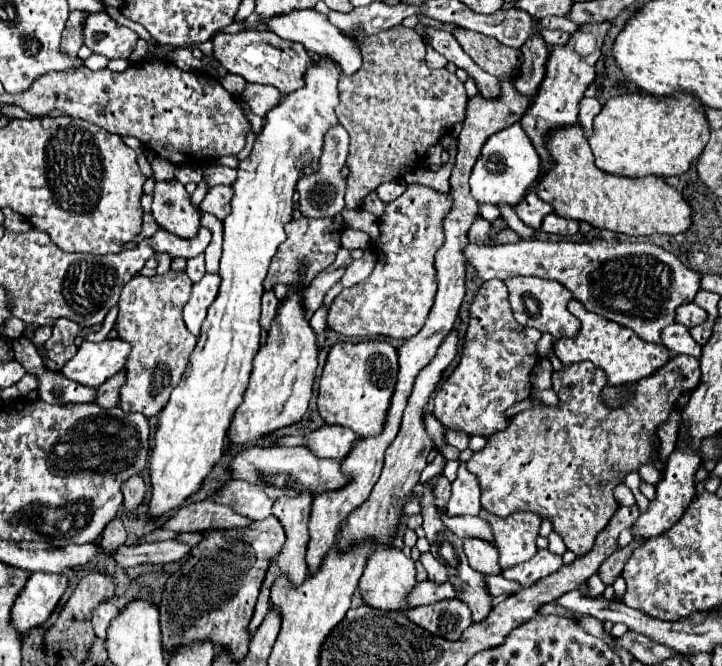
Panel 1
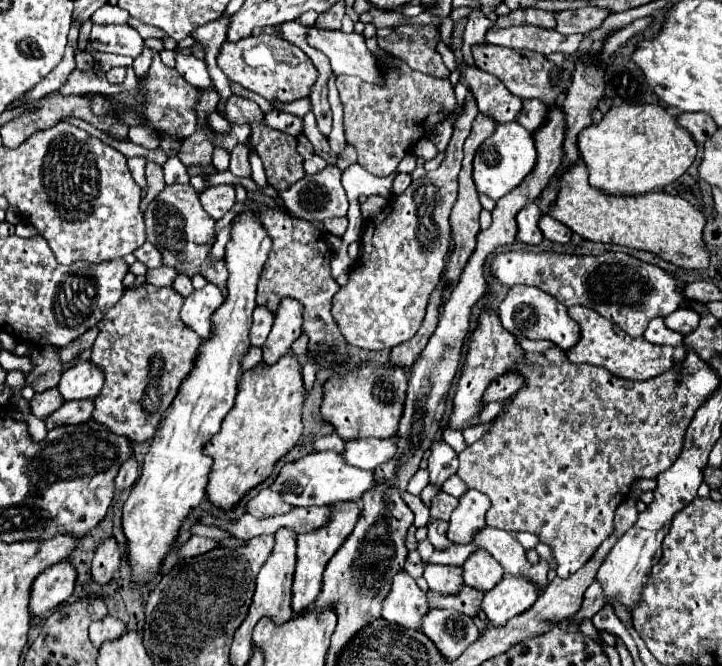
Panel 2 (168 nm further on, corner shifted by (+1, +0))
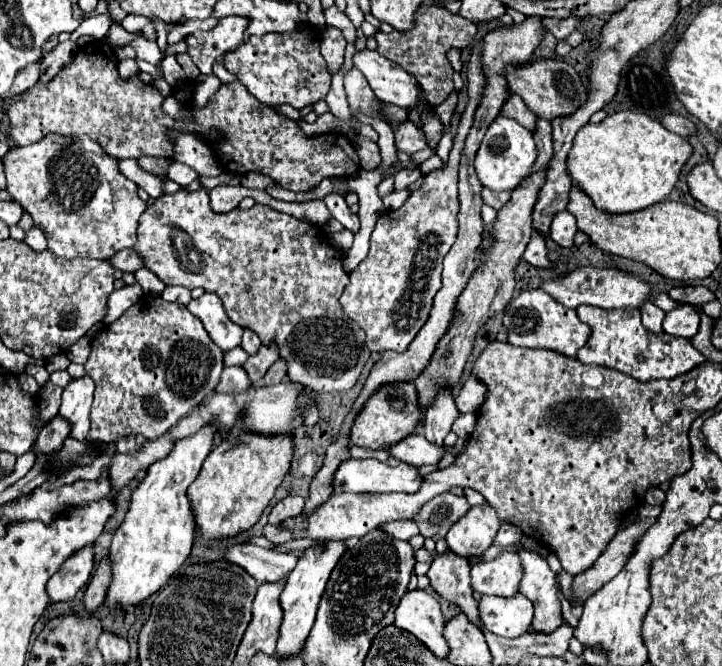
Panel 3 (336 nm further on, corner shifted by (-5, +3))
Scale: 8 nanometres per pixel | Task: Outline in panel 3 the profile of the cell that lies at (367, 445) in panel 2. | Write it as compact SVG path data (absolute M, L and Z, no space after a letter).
M421 433L409 435L405 439L401 439L399 443L389 445L387 449L389 457L399 459L403 463L409 465L437 465L439 459L443 457L445 449L439 449L437 445L431 445Z

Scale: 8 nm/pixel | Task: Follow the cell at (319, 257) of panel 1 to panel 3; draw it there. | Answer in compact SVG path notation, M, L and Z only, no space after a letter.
M181 187L173 195L161 195L145 209L137 237L135 249L143 253L145 267L167 285L187 285L187 289L203 287L205 291L217 293L223 299L227 315L237 325L259 333L263 345L277 341L281 357L289 363L287 375L291 381L303 383L315 393L323 393L351 389L359 379L371 351L365 345L363 329L359 329L339 305L349 275L343 269L343 253L331 245L321 227L299 221L267 205L253 205L247 211L235 209L229 213L215 213L209 207L205 189L187 191L187 187Z

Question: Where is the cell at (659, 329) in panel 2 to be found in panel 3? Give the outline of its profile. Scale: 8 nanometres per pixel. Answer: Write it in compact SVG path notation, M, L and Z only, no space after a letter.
M653 303L651 305L643 305L641 311L641 321L643 321L643 327L651 333L663 333L663 317L665 317L665 311L661 311L659 307L655 307Z

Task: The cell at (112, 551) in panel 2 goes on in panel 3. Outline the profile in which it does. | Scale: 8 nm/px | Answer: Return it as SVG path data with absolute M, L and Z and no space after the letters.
M103 557L85 591L83 603L85 603L87 611L95 611L99 605L103 605L103 601L107 597L107 589L111 585L111 575L113 575L113 571L111 571L109 557Z

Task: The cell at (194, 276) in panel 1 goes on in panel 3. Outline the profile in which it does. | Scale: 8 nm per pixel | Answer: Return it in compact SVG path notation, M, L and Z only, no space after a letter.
M169 285L169 287L165 287L165 291L161 293L161 297L165 301L173 301L173 303L187 305L191 301L191 289L187 289L183 285Z

